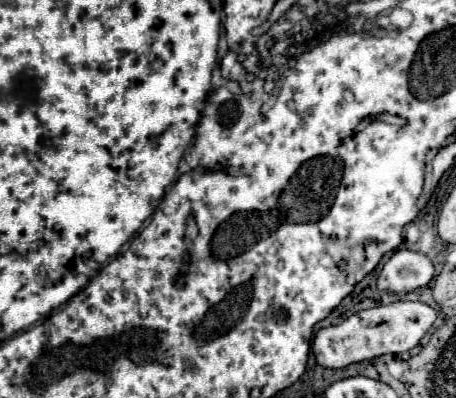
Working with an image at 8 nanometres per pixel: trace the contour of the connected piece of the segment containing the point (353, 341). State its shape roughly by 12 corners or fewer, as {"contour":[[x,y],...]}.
{"contour":[[423,302],[361,310],[313,338],[317,364],[345,368],[419,344]]}

